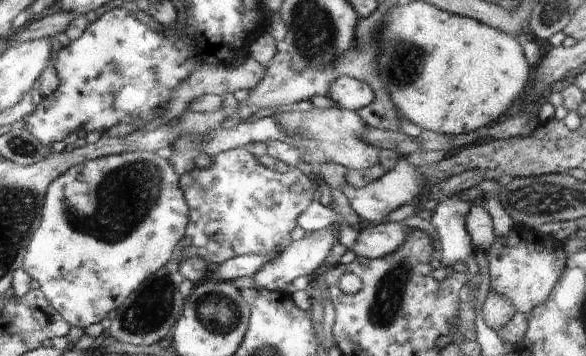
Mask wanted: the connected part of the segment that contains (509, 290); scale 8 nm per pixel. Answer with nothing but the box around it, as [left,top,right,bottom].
[486,227,566,314]

